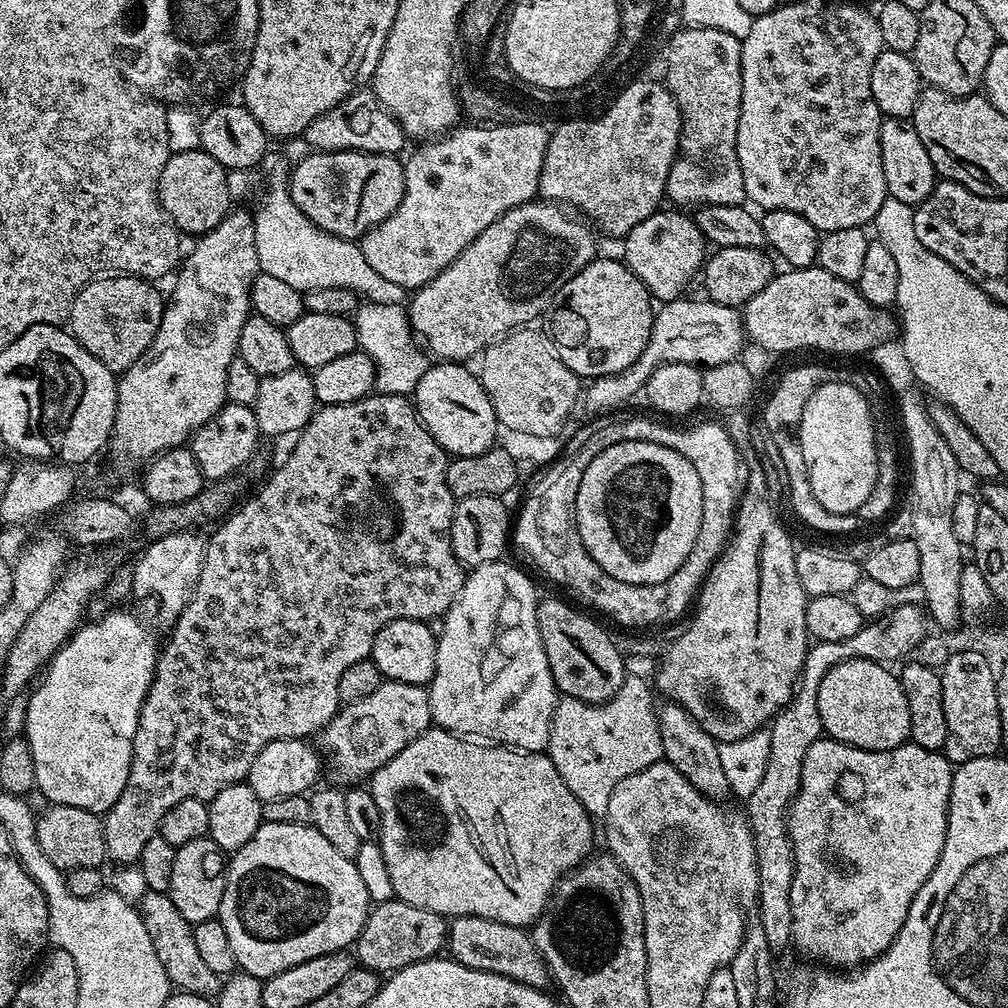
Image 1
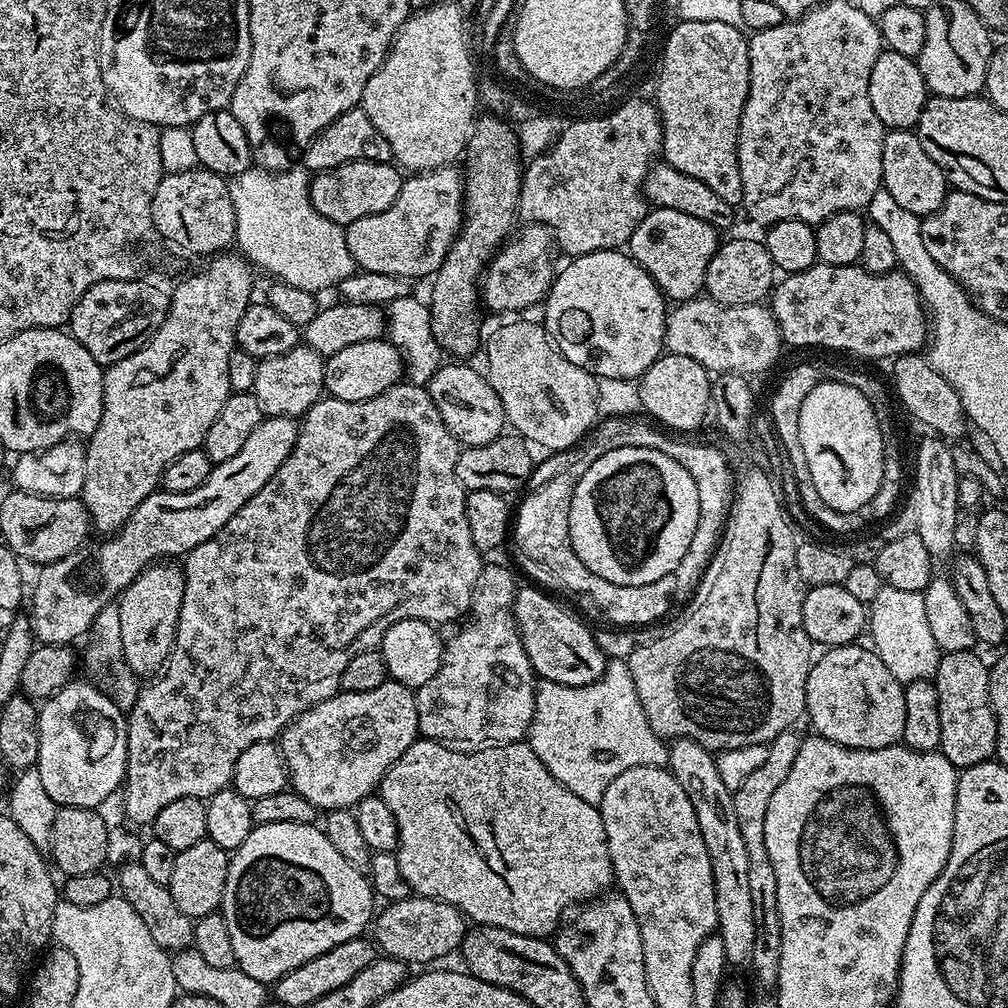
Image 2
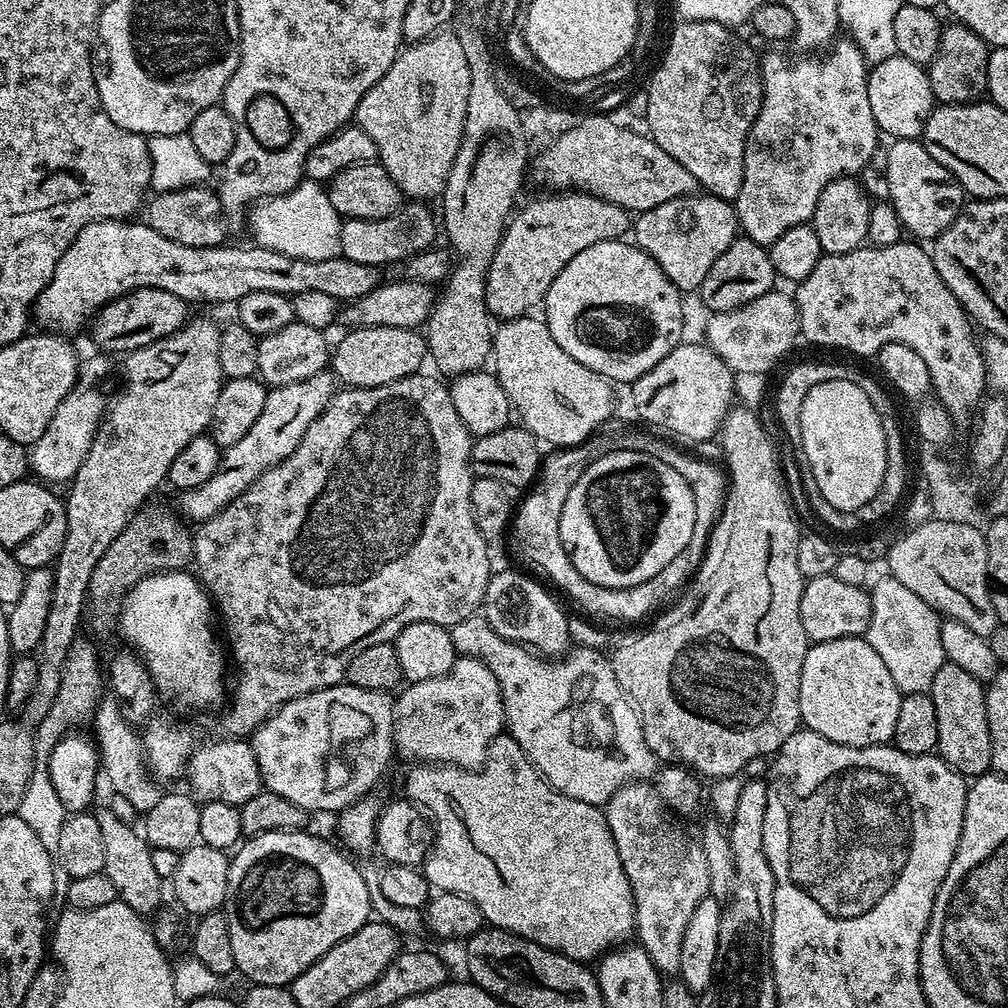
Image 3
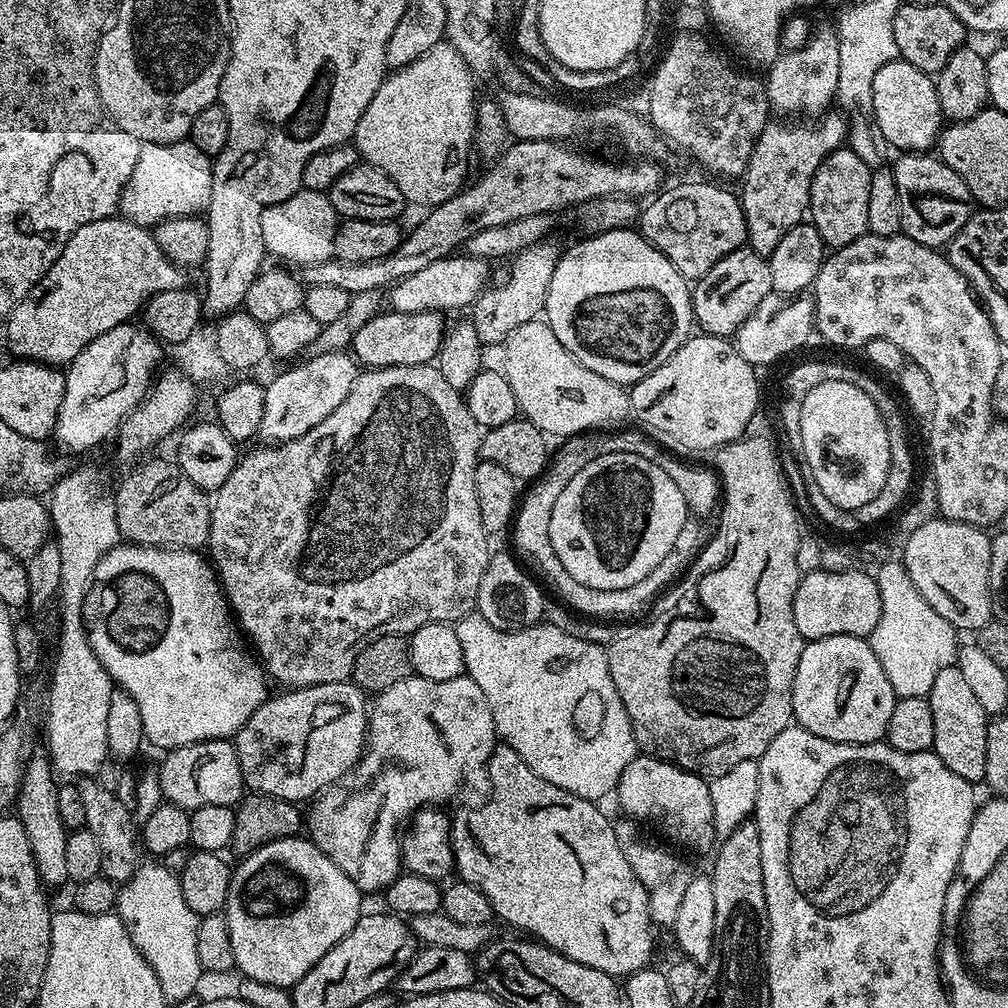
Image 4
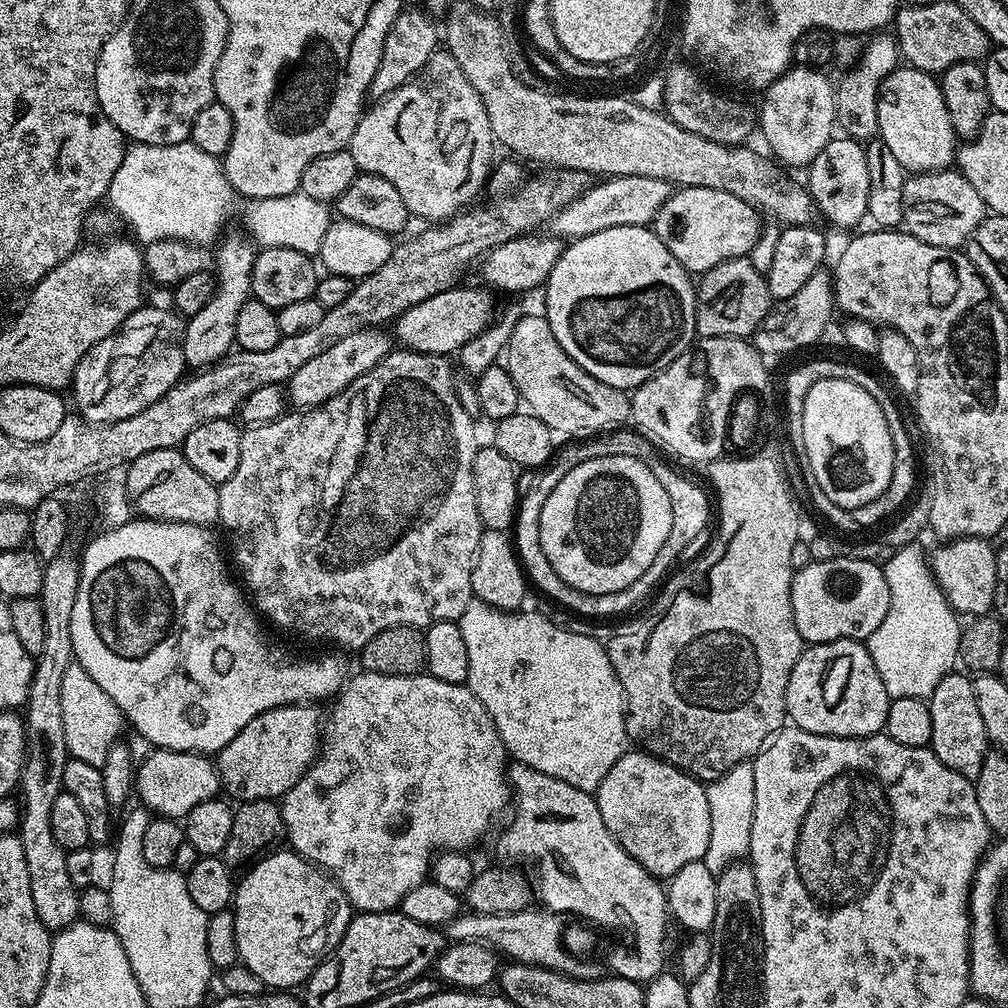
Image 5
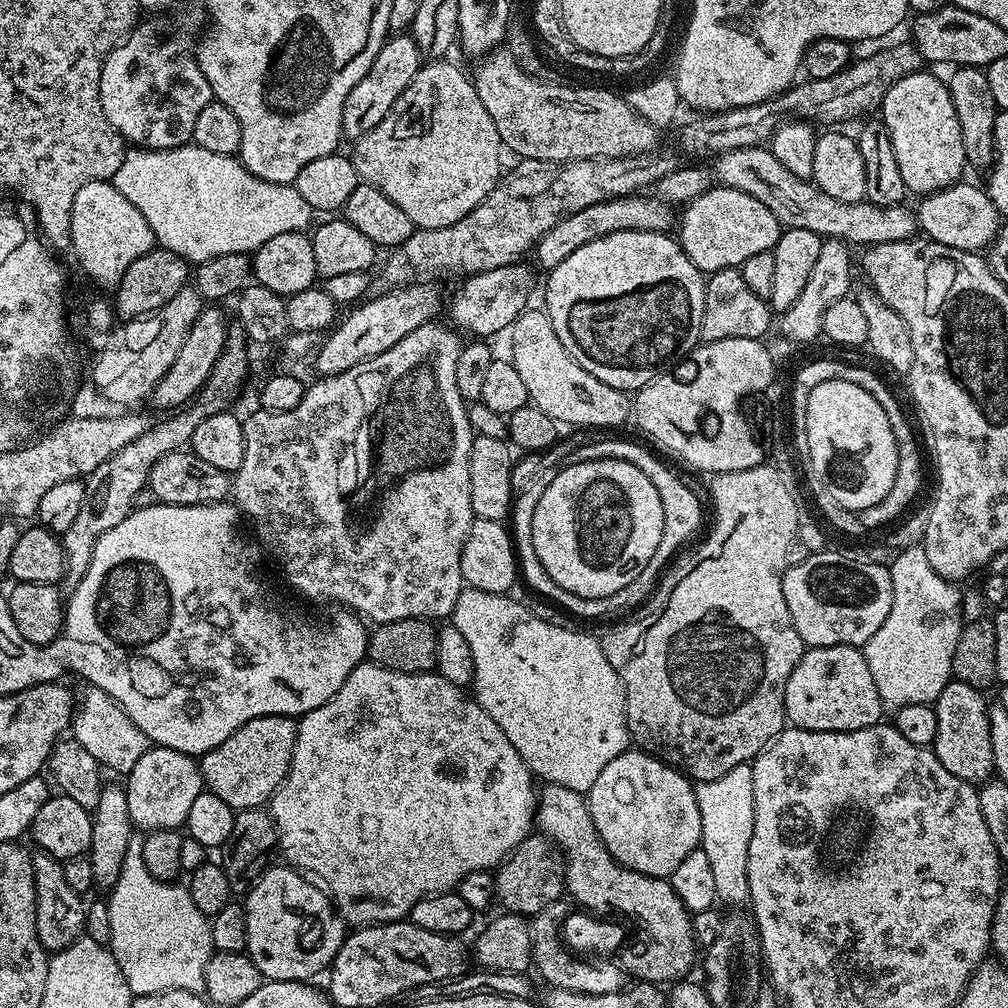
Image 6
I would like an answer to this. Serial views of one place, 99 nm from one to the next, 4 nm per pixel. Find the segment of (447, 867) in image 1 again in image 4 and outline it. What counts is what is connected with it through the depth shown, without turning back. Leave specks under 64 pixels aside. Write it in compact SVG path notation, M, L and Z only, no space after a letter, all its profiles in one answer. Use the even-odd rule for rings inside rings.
M497 743L492 749L492 756L488 759L486 773L488 780L492 783L492 793L488 796L488 801L481 808L476 808L473 812L460 812L457 816L451 817L452 822L452 849L456 859L455 875L466 883L472 884L492 903L493 913L497 917L501 916L508 924L513 924L516 928L525 928L529 937L535 938L539 943L548 948L553 948L556 952L561 952L567 960L582 962L586 966L594 966L594 970L602 970L606 974L617 978L627 978L633 972L638 972L642 968L649 967L652 956L652 931L654 925L652 915L648 909L648 895L638 882L630 862L626 862L626 854L622 854L620 843L616 837L616 829L613 821L607 820L599 812L597 805L586 798L578 798L578 794L570 794L570 790L562 790L554 786L554 782L546 782L546 778L538 778L518 754L508 744Z

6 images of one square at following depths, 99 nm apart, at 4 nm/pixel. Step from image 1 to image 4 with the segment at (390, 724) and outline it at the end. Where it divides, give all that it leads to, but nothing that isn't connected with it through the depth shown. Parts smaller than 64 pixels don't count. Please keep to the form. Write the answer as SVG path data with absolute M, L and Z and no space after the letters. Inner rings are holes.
M351 682L342 684L315 684L309 688L281 691L281 696L269 695L234 737L238 766L242 770L245 785L253 793L273 796L293 802L311 801L325 788L331 788L364 755L368 735L369 701L365 693Z

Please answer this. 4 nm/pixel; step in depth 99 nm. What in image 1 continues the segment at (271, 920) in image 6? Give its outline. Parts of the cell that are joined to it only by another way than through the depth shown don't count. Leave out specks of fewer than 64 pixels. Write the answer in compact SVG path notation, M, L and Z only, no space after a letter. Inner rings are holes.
M265 824L234 853L226 864L219 920L226 926L237 969L259 978L277 976L290 966L310 962L318 954L343 952L355 945L370 911L366 885L358 875L355 859L343 857L318 832L306 824Z

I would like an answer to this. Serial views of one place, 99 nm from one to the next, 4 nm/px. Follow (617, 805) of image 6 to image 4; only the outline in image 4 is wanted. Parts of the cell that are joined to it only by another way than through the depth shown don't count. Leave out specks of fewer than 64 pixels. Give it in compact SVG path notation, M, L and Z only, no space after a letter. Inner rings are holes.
M640 754L630 762L630 766L626 766L626 770L622 770L614 796L620 799L620 808L624 811L621 813L625 817L636 822L657 820L674 843L693 848L696 852L713 851L718 837L714 830L714 806L710 802L705 777L695 776L669 760Z

